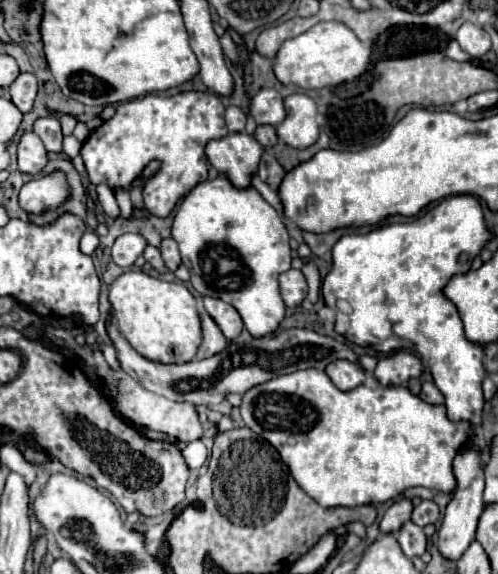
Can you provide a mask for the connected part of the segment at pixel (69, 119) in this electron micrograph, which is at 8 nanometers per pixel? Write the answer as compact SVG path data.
M58 114L56 118L58 118L58 120L60 120L60 124L62 124L62 134L64 134L64 136L68 136L68 134L72 134L72 130L74 130L74 126L78 124L78 120L76 120L76 116L72 116L72 114Z

